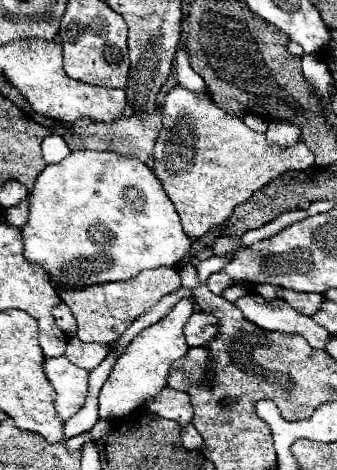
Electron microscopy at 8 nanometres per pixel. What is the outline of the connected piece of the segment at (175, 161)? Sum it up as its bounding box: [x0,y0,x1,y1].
[155,87,313,239]

